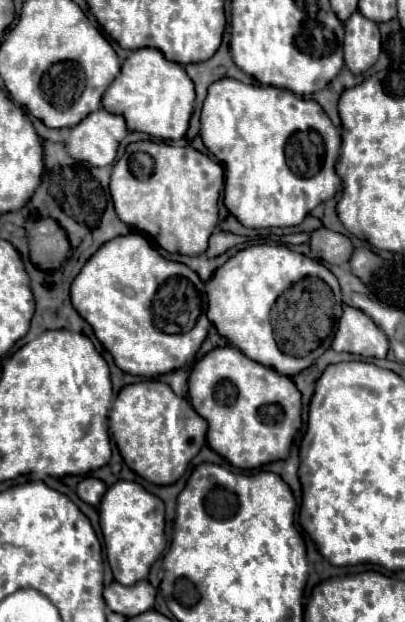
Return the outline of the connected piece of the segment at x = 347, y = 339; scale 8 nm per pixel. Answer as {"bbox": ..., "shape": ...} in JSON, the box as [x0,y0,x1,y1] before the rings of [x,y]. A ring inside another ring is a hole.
{"bbox":[331,305,389,359],"shape":[[[345,305],[331,345],[335,351],[349,351],[363,357],[385,359],[389,341],[387,335],[363,311]]]}

